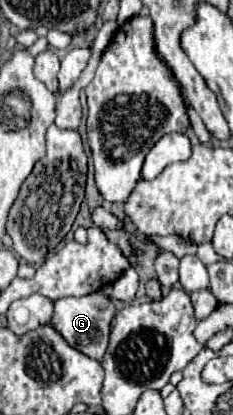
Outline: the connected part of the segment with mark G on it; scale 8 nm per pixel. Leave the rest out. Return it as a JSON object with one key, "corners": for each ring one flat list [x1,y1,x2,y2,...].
{"corners":[[94,292,82,298,60,298,56,300,54,306,54,316,52,316,52,326,66,338,66,342,74,348,78,348,82,354,102,360,106,348,108,348,108,338,110,338,110,324,116,314,114,304,110,302,108,296]]}

